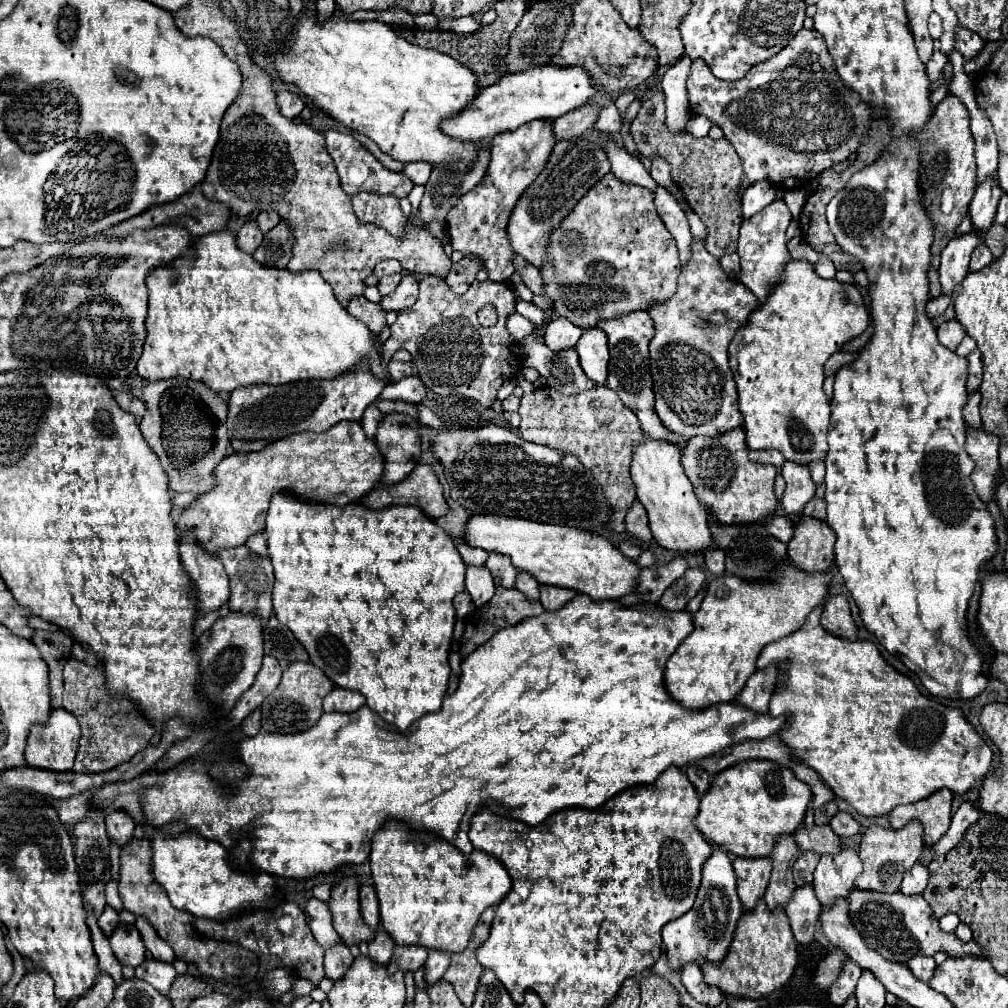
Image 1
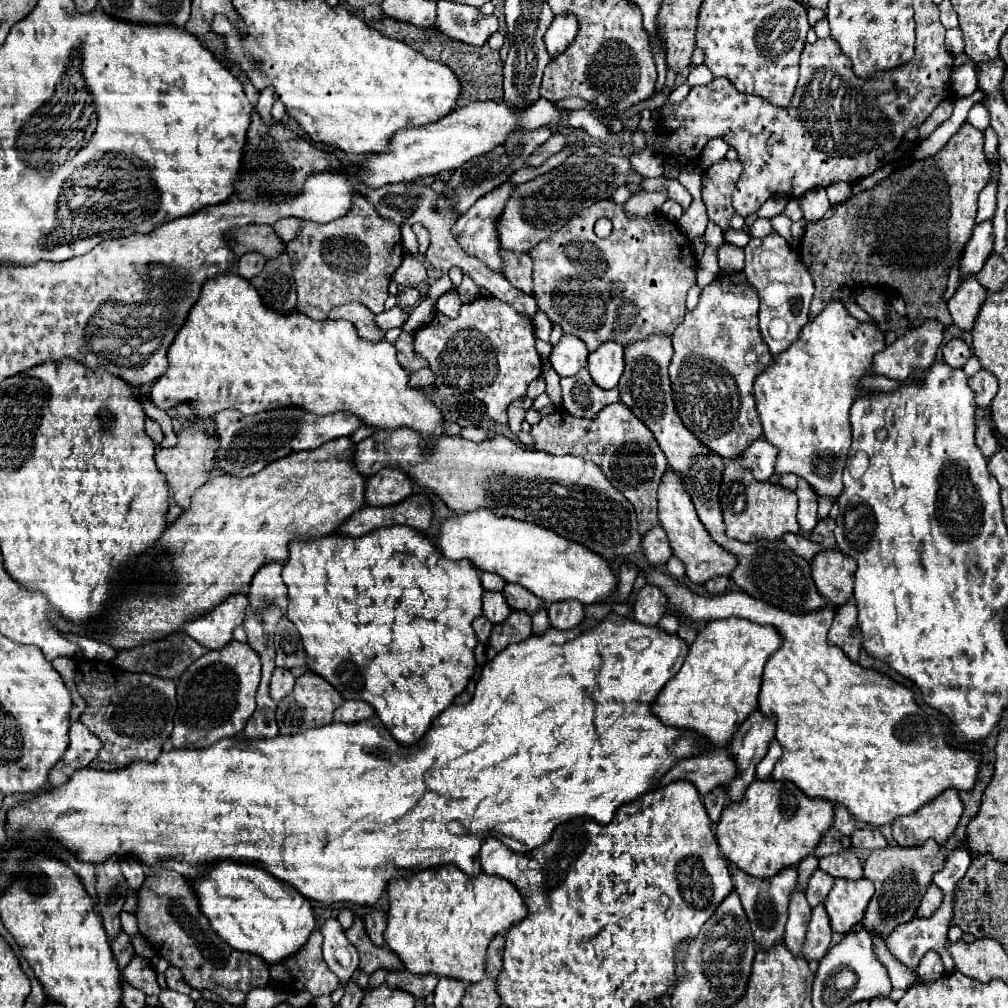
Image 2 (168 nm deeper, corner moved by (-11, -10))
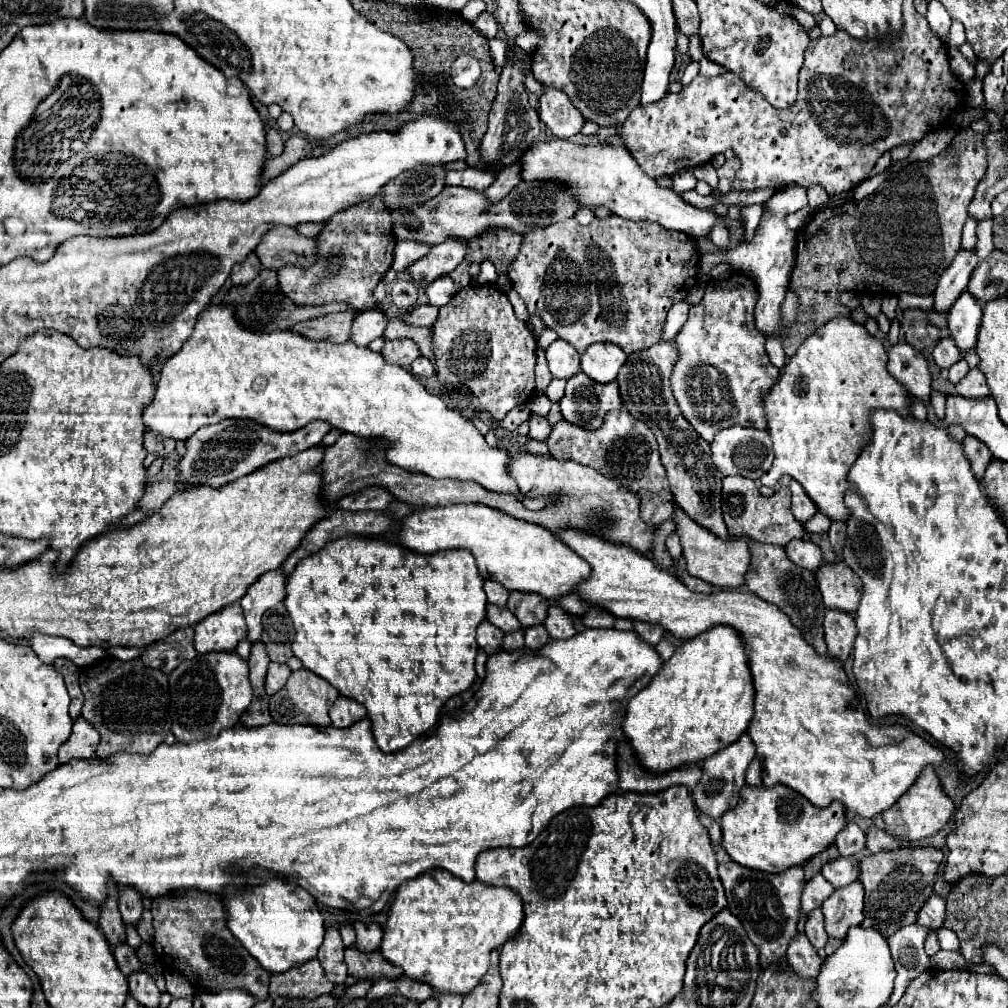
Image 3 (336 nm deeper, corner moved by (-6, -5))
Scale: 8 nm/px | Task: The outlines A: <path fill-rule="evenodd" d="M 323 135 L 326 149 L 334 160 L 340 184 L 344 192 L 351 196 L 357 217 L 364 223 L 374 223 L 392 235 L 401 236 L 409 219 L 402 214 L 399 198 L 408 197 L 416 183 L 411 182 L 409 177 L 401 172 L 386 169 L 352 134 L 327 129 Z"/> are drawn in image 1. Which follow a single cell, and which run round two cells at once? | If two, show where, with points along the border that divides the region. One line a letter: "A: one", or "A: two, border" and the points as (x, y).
A: two, border (351, 196), (358, 191), (374, 190), (399, 197)

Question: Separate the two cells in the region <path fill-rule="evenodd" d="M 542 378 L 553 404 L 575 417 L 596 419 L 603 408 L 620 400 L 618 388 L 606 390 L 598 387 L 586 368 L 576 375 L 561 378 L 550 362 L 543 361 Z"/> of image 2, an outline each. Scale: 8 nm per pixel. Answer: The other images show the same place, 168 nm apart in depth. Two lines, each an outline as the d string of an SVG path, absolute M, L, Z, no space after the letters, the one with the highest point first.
M543 361L542 378L547 385L546 392L553 399L553 404L558 408L562 408L562 393L560 388L561 377L559 377L559 374L556 374L556 371L553 370L553 367L548 361Z
M586 368L571 377L562 377L560 388L563 410L575 417L596 419L603 408L620 400L618 388L606 390L598 387Z

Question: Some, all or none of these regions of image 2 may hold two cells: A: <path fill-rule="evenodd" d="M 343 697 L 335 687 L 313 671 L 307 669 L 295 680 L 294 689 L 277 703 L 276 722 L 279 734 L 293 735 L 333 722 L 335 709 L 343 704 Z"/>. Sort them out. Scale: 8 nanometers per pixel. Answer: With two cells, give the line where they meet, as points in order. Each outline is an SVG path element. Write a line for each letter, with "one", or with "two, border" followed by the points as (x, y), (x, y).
A: one

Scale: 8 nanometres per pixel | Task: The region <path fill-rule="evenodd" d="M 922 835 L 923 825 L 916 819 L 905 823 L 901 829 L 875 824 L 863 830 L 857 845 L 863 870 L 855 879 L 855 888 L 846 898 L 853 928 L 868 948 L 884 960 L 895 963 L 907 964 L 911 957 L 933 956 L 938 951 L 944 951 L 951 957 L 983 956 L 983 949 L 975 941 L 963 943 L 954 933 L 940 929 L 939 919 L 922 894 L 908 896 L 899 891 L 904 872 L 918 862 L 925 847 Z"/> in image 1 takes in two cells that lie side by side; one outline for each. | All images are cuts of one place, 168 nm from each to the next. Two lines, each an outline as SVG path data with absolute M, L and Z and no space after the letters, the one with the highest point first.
M916 819L905 823L901 829L884 828L878 824L864 829L857 845L863 870L855 879L855 888L885 893L899 891L904 872L918 862L925 847L922 835L923 825Z
M853 888L846 901L853 928L867 947L884 957L884 960L907 964L911 957L933 956L938 951L944 951L951 957L983 956L983 949L975 941L963 943L954 933L940 929L939 919L922 894L908 896L900 891L885 893Z

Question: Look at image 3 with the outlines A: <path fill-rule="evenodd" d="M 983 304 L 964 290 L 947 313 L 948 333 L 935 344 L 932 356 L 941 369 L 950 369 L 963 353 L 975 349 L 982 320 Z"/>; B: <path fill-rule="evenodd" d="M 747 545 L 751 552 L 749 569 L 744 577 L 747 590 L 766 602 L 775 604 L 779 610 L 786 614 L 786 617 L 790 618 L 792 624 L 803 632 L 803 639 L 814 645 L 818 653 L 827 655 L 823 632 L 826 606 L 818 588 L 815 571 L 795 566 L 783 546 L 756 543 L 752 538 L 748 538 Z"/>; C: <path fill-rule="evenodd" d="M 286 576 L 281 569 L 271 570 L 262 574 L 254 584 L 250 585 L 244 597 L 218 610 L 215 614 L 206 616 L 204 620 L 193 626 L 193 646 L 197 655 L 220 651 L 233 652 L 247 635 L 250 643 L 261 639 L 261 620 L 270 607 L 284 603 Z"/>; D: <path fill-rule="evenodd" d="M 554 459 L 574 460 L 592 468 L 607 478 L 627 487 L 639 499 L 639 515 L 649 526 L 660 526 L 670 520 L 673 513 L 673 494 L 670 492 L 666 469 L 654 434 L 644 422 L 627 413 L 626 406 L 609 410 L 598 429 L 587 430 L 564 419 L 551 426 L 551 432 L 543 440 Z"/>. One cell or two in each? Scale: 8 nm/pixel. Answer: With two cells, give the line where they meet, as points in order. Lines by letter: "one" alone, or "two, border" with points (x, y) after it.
A: two, border (946, 333), (954, 343), (962, 353)
B: one
C: two, border (239, 602), (244, 618), (247, 634)
D: one

